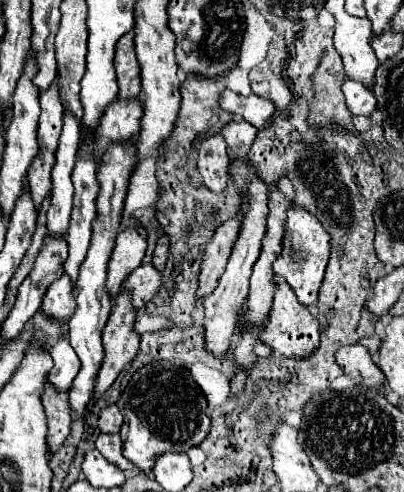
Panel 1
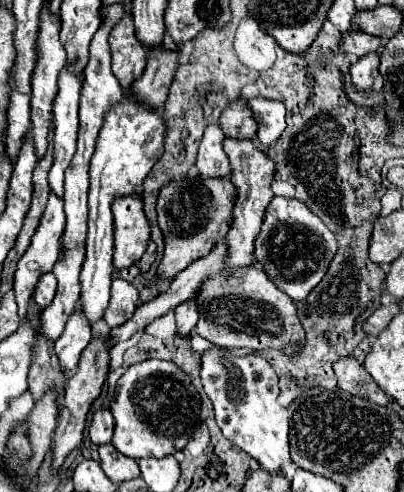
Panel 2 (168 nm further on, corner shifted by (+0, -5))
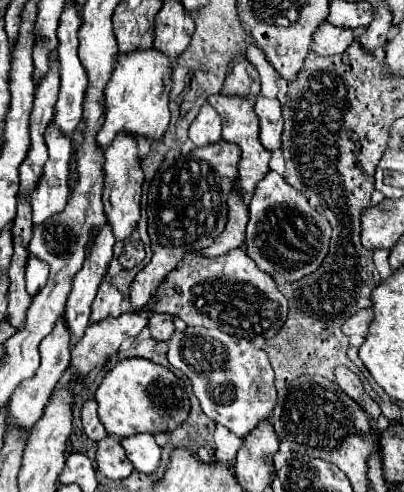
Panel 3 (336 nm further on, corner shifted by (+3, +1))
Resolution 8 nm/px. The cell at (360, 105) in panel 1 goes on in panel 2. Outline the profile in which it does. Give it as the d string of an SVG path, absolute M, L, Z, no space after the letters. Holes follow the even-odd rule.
M368 52L368 56L358 58L358 62L350 66L352 82L354 82L354 86L356 86L358 90L372 88L374 76L378 74L378 62L380 62L378 52Z

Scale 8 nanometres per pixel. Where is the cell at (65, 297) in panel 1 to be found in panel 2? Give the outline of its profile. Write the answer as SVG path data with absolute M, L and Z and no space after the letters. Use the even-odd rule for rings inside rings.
M52 272L40 276L36 290L34 290L34 300L38 306L48 306L56 294L56 276Z

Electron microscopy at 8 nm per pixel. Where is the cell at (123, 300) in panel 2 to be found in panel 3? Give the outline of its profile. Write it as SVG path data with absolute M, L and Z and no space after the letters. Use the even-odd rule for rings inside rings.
M101 282L99 292L91 306L91 322L101 322L107 316L119 316L121 302L123 302L123 294L111 282Z

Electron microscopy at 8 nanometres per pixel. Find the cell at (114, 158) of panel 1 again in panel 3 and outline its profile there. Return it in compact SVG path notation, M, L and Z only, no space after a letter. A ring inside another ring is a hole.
M145 50L145 52L129 52L117 56L117 66L113 70L113 76L105 88L105 122L101 124L95 140L101 150L107 150L111 142L117 138L117 134L129 134L133 138L147 138L149 142L161 140L165 136L165 130L169 126L169 90L171 90L171 62L163 58L157 50Z

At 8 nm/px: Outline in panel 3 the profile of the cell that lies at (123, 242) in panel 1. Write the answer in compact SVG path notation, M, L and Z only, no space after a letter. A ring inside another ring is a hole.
M117 138L109 150L105 150L105 186L103 186L103 206L107 214L107 224L113 230L117 242L127 242L137 228L141 216L141 186L143 186L143 170L137 158L137 142L133 138Z

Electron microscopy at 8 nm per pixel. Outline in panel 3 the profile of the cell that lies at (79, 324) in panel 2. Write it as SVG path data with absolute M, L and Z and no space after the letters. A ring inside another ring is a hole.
M103 226L91 246L91 252L83 268L73 278L73 288L69 292L65 306L65 324L71 334L71 342L79 342L81 336L85 334L85 328L89 326L93 298L97 294L105 270L113 260L113 244L115 238L111 234L111 228Z

